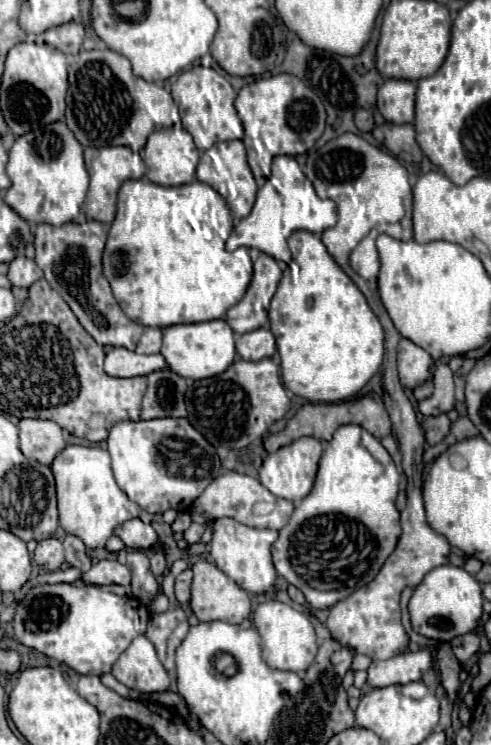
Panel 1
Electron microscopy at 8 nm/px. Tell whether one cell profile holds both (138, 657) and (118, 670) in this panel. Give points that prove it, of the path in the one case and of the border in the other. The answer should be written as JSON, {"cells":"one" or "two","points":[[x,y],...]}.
{"cells":"one","points":[[129,667]]}

